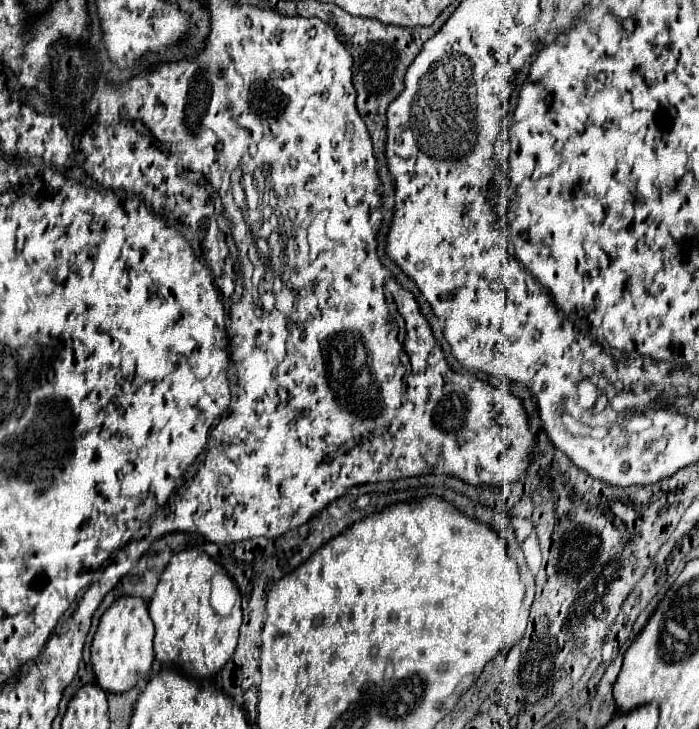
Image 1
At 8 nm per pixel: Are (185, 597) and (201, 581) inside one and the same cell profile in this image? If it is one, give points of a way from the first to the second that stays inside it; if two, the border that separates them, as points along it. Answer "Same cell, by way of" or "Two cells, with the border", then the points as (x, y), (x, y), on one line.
Same cell, by way of (191, 585)

